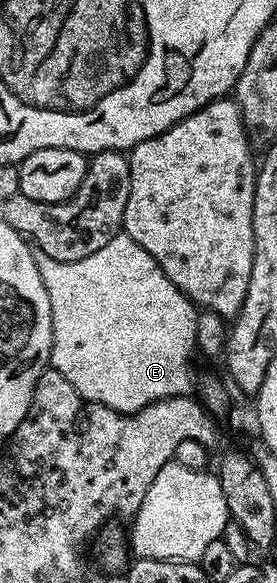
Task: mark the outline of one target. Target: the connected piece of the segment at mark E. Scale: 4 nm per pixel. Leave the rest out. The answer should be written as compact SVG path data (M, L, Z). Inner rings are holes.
M121 231L106 243L106 247L86 255L86 259L77 261L55 261L49 257L37 256L36 266L42 275L42 283L46 287L46 295L50 295L50 311L52 312L52 355L51 368L57 369L77 391L88 401L102 403L119 413L136 413L142 407L146 407L155 401L161 401L167 397L187 397L194 389L194 373L192 377L192 353L196 349L196 314L197 306L193 305L190 298L178 288L158 267L156 260L150 256L134 239Z

